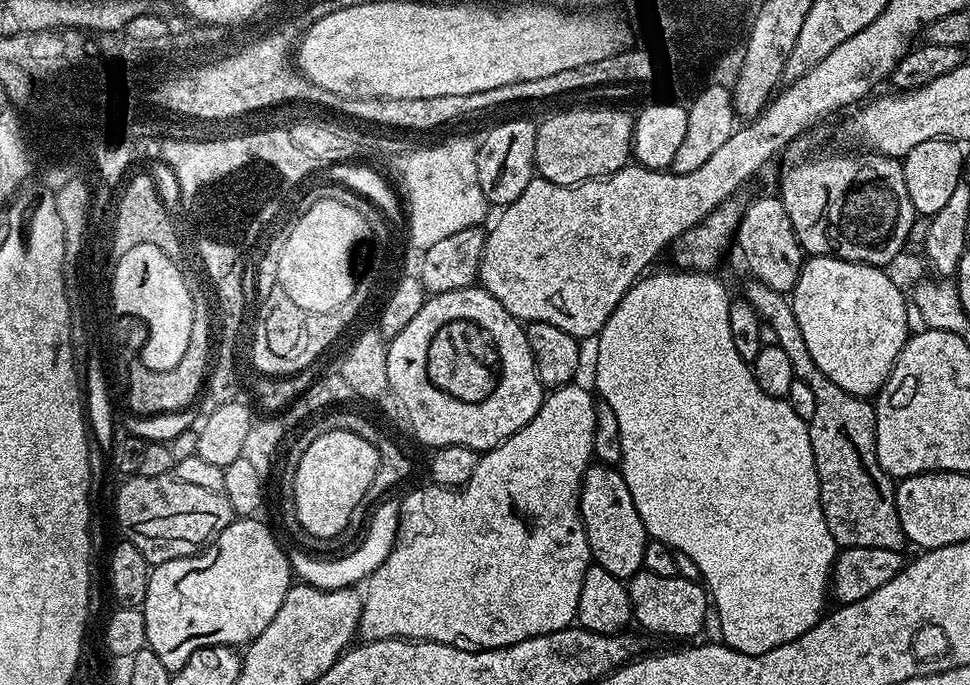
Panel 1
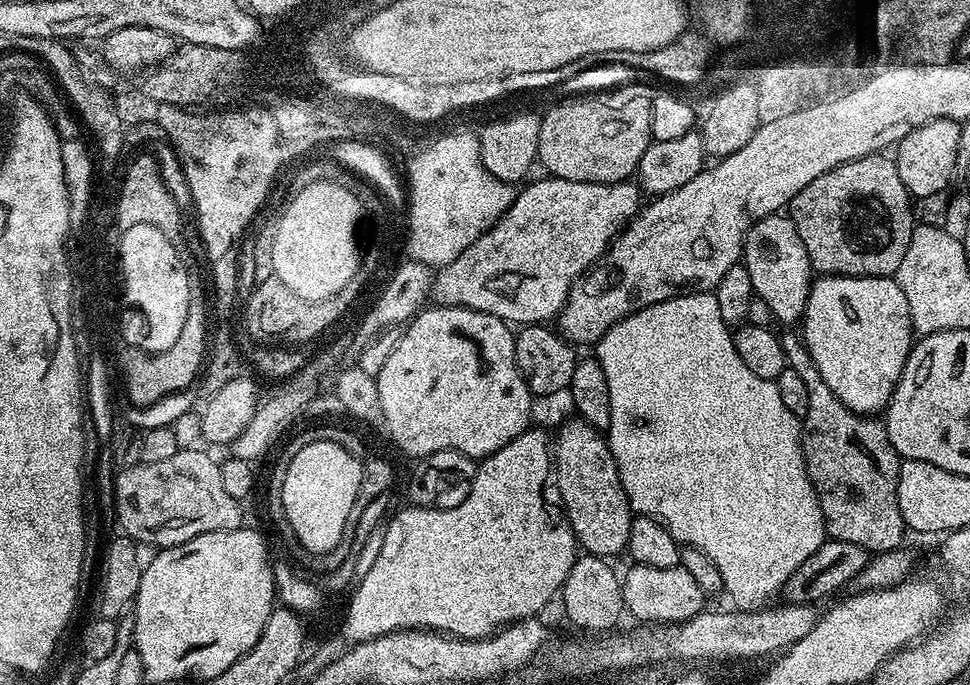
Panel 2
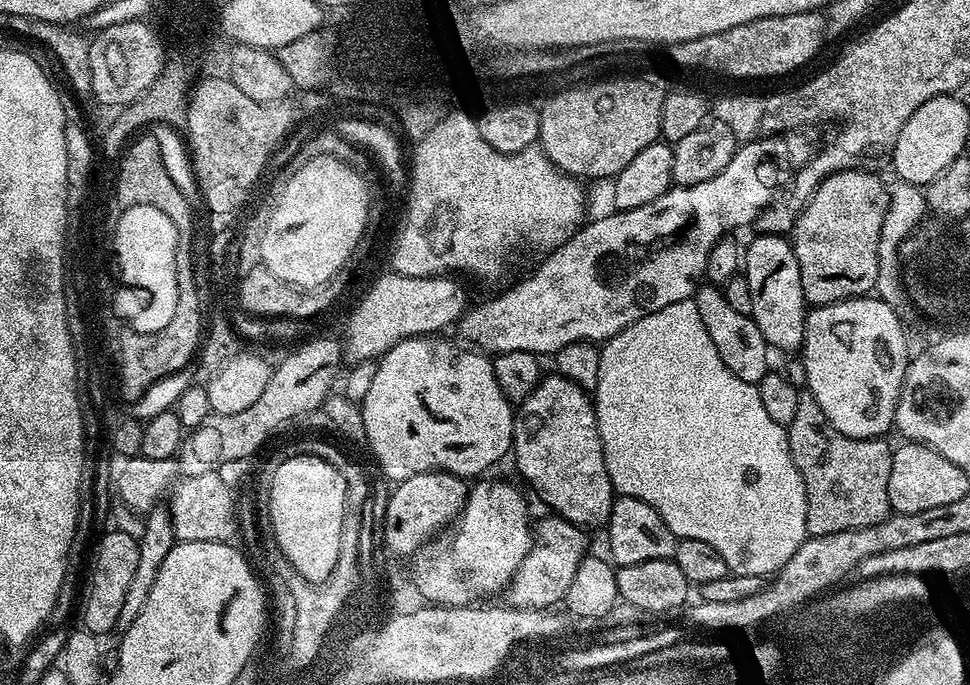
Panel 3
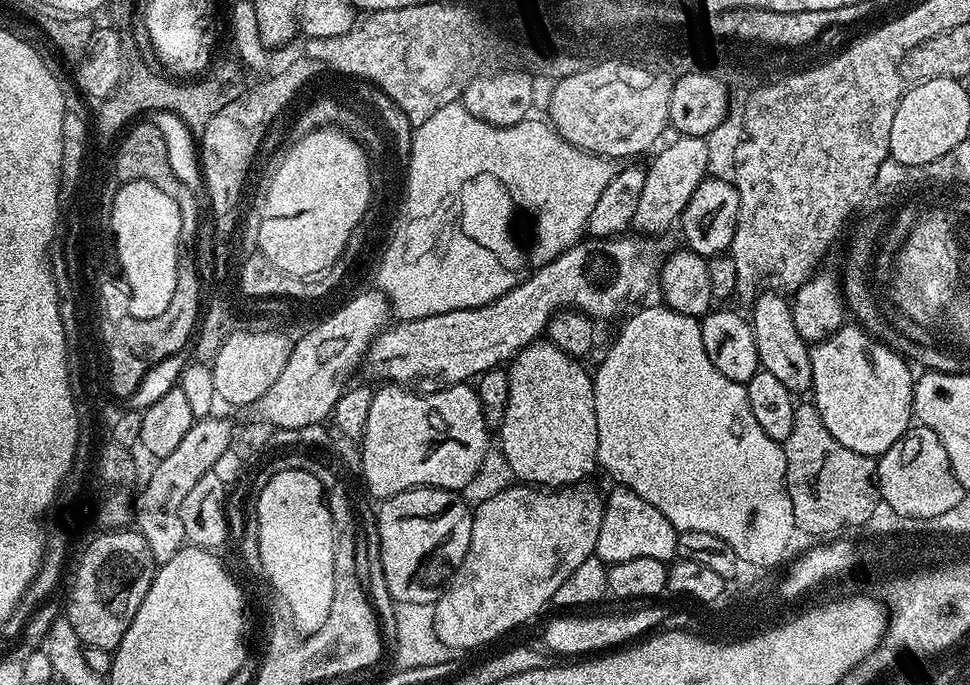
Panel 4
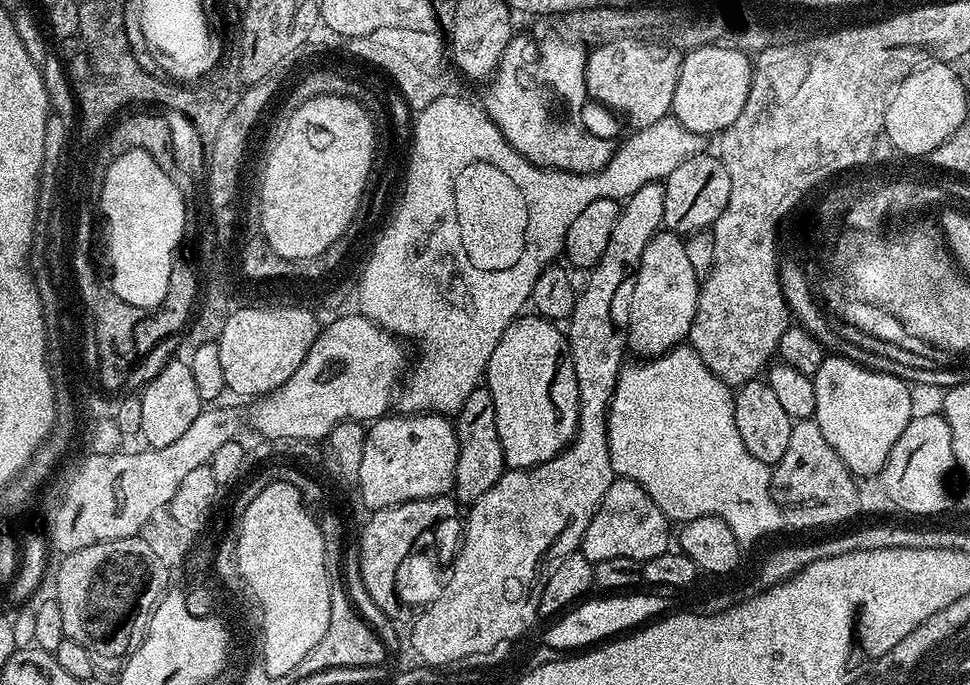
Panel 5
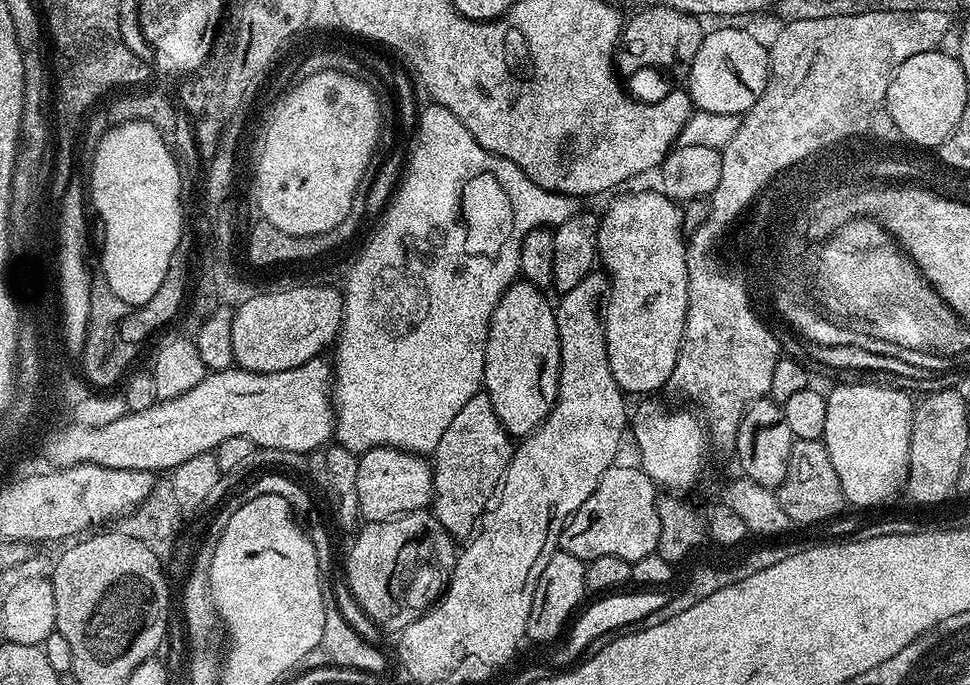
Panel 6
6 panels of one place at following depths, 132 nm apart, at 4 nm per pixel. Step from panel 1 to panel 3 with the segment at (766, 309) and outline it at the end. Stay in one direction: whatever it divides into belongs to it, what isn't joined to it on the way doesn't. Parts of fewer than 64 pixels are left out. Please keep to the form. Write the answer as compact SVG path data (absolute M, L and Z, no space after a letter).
M807 390L801 391L798 398L798 411L794 413L794 422L790 422L786 427L790 454L794 458L794 466L798 466L798 474L802 474L802 482L806 486L808 495L806 526L809 536L825 536L838 534L844 530L869 528L888 519L892 512L888 491L890 490L890 462L894 448L893 445L887 444L887 439L859 440L834 430L826 414L822 414L822 406L818 406L814 394Z

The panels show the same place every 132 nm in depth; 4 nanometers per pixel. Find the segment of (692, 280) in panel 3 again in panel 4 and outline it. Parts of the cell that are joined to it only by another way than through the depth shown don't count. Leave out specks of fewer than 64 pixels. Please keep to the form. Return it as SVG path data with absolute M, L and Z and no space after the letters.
M632 234L607 240L581 238L557 260L551 260L549 264L527 276L518 286L514 286L514 290L486 306L450 310L446 314L393 323L373 338L368 348L366 368L368 364L374 375L381 376L381 381L399 384L414 392L440 392L443 388L478 378L491 368L507 365L526 346L541 339L548 331L550 318L558 311L584 312L593 321L601 322L600 320L618 315L627 304L642 299L660 279L662 252L660 256L656 243L655 239L637 238Z

